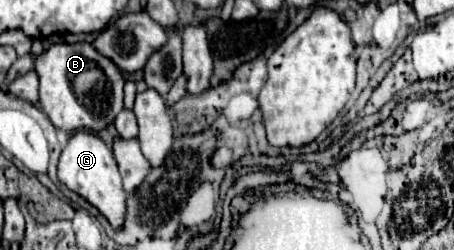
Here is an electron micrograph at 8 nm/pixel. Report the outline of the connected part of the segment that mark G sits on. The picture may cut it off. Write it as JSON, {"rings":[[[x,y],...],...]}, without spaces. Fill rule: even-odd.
{"rings":[[[78,130],[76,134],[72,134],[68,144],[62,148],[58,160],[58,180],[70,190],[78,192],[82,198],[86,198],[92,206],[96,206],[116,230],[122,226],[126,212],[126,192],[122,188],[122,178],[112,150],[94,132]]]}

